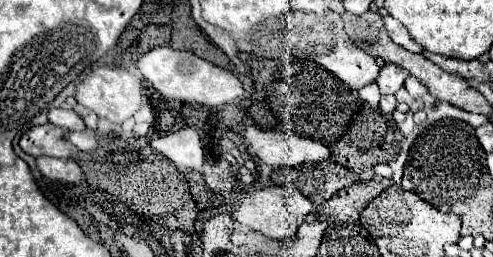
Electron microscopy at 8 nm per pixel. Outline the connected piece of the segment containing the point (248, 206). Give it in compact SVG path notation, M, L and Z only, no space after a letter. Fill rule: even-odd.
M270 185L266 189L258 189L244 197L242 205L238 205L238 223L270 237L270 239L290 239L298 231L298 221L312 211L312 203L304 197L296 187L280 187Z

